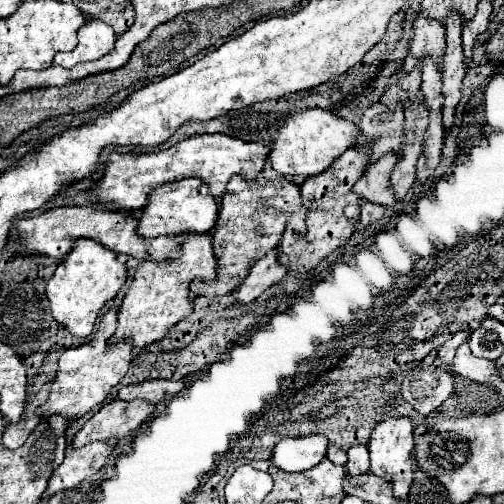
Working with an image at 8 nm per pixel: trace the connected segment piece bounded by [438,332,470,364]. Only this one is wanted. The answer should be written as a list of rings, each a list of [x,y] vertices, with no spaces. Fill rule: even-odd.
[[[456,332],[450,340],[446,340],[440,348],[438,348],[438,358],[444,362],[444,364],[452,364],[452,358],[454,358],[454,352],[456,348],[470,336],[470,332]]]

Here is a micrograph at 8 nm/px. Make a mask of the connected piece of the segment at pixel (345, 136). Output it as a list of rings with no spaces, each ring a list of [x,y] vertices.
[[[304,108],[300,112],[290,112],[282,118],[276,136],[270,144],[268,160],[272,168],[282,176],[314,176],[316,172],[324,172],[338,154],[342,154],[350,144],[356,144],[360,130],[354,122],[348,122],[336,116],[330,110],[322,108]]]

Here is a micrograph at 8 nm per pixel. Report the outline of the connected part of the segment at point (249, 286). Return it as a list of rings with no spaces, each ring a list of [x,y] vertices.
[[[278,246],[272,248],[270,254],[266,254],[264,258],[260,258],[252,268],[250,268],[250,274],[244,278],[242,286],[238,288],[238,298],[236,302],[242,302],[242,304],[248,304],[252,300],[256,300],[268,286],[280,282],[288,268],[284,264],[278,262]]]

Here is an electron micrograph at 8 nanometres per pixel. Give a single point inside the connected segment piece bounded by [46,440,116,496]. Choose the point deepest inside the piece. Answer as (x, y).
(78, 465)

